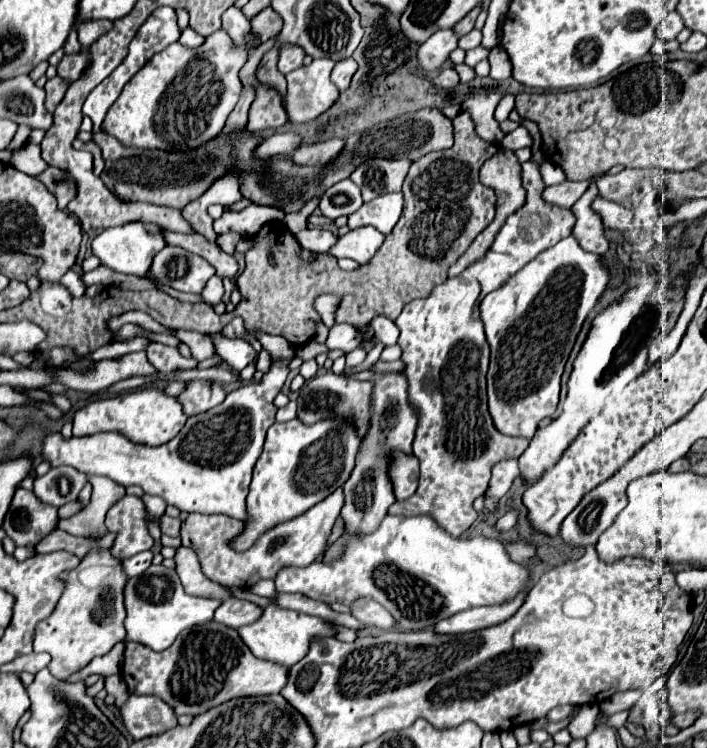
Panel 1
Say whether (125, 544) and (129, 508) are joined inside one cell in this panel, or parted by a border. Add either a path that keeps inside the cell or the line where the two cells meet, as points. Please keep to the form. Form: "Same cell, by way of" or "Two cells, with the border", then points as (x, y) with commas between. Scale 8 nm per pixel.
Same cell, by way of (128, 526)

